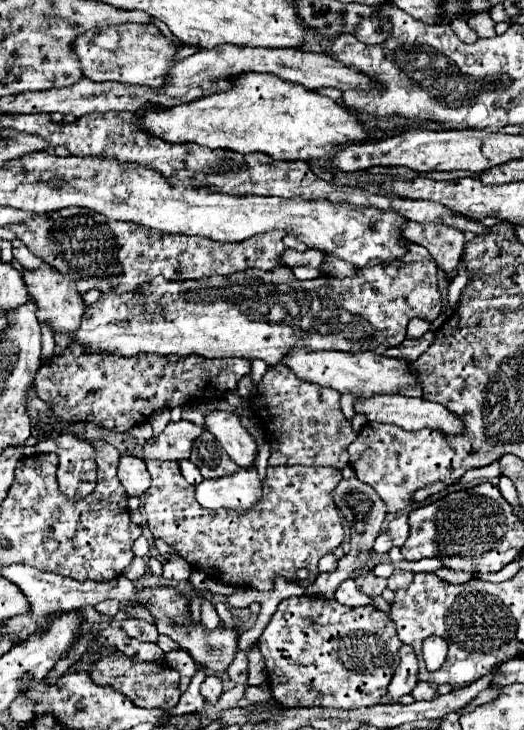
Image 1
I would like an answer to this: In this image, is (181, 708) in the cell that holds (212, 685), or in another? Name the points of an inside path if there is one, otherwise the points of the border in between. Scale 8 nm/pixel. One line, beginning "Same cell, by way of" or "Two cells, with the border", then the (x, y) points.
Two cells, with the border (203, 682), (200, 688), (200, 692), (202, 693), (202, 696), (204, 696), (206, 700), (209, 700), (213, 705)

